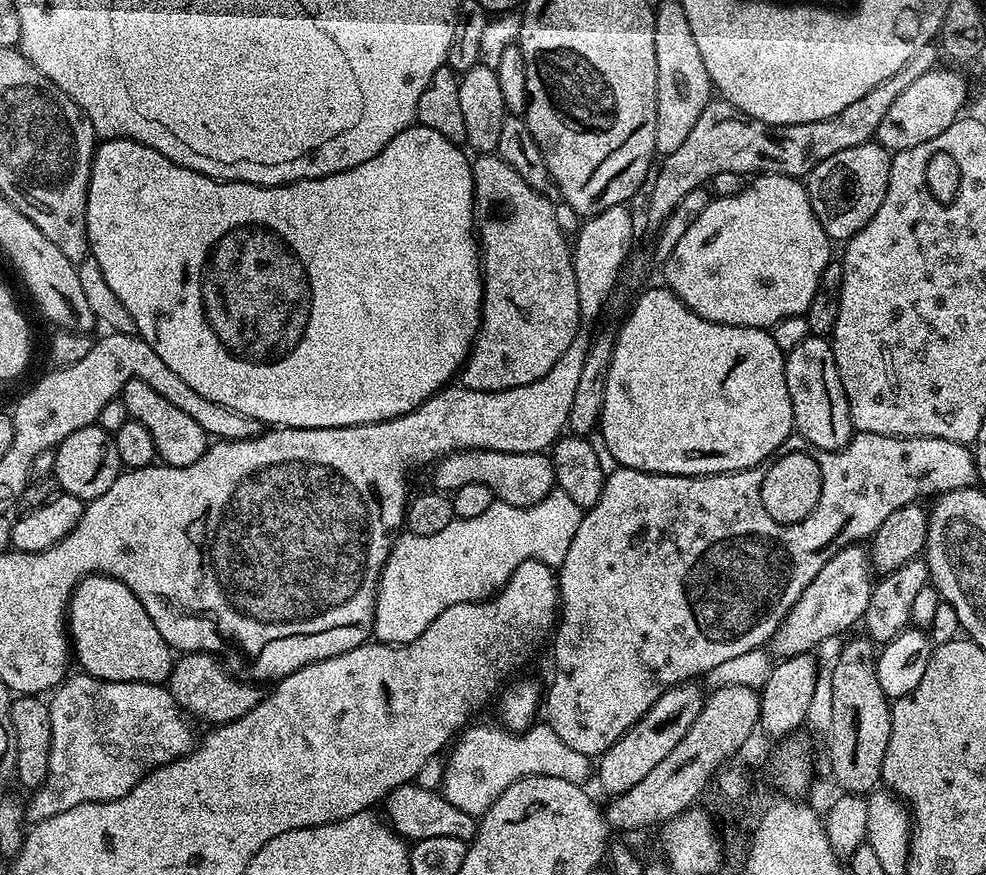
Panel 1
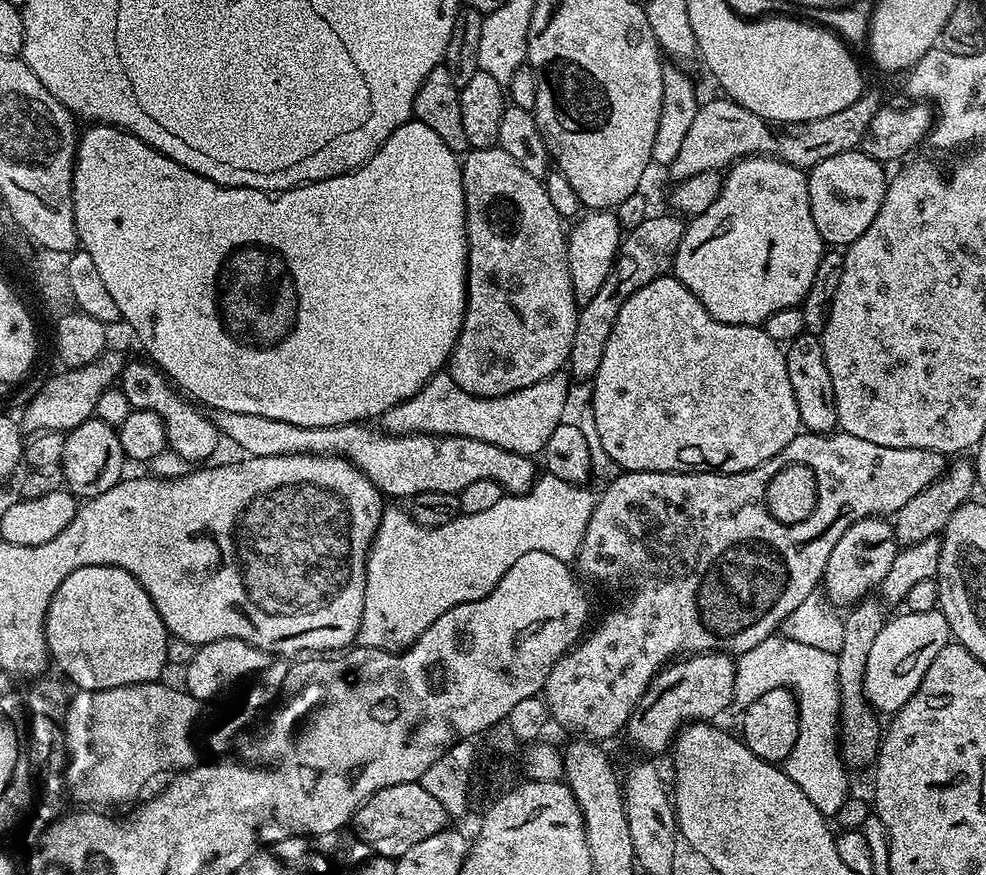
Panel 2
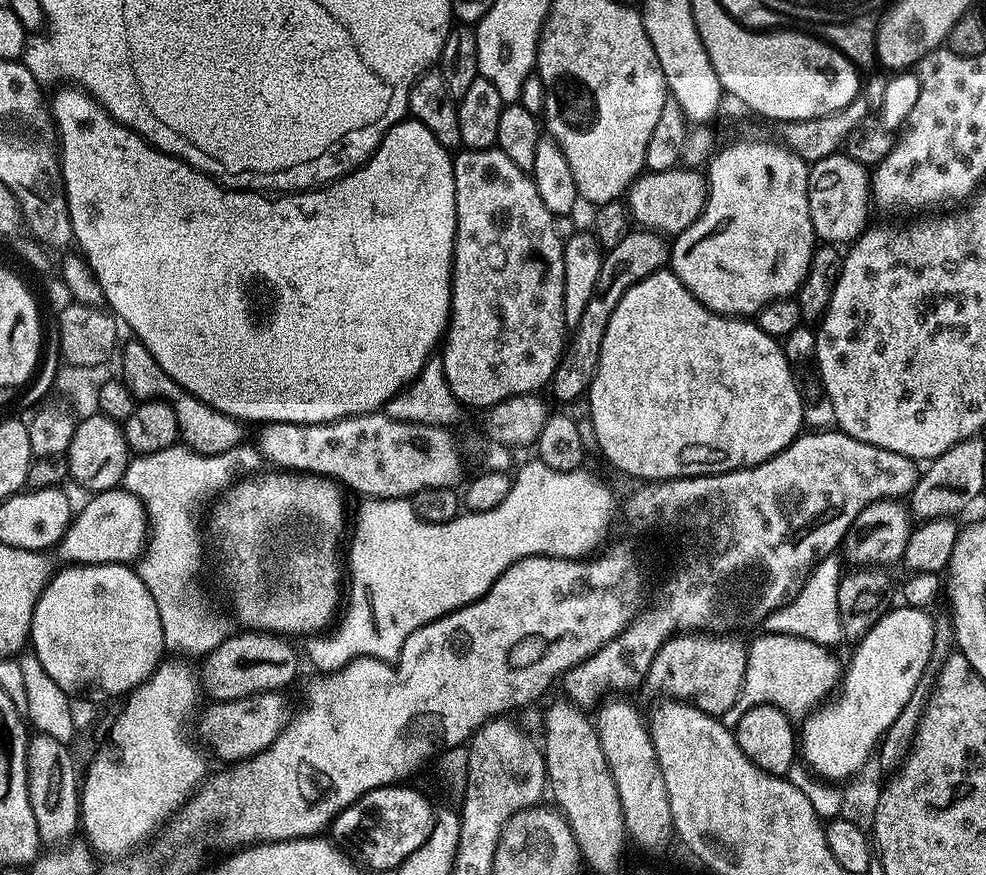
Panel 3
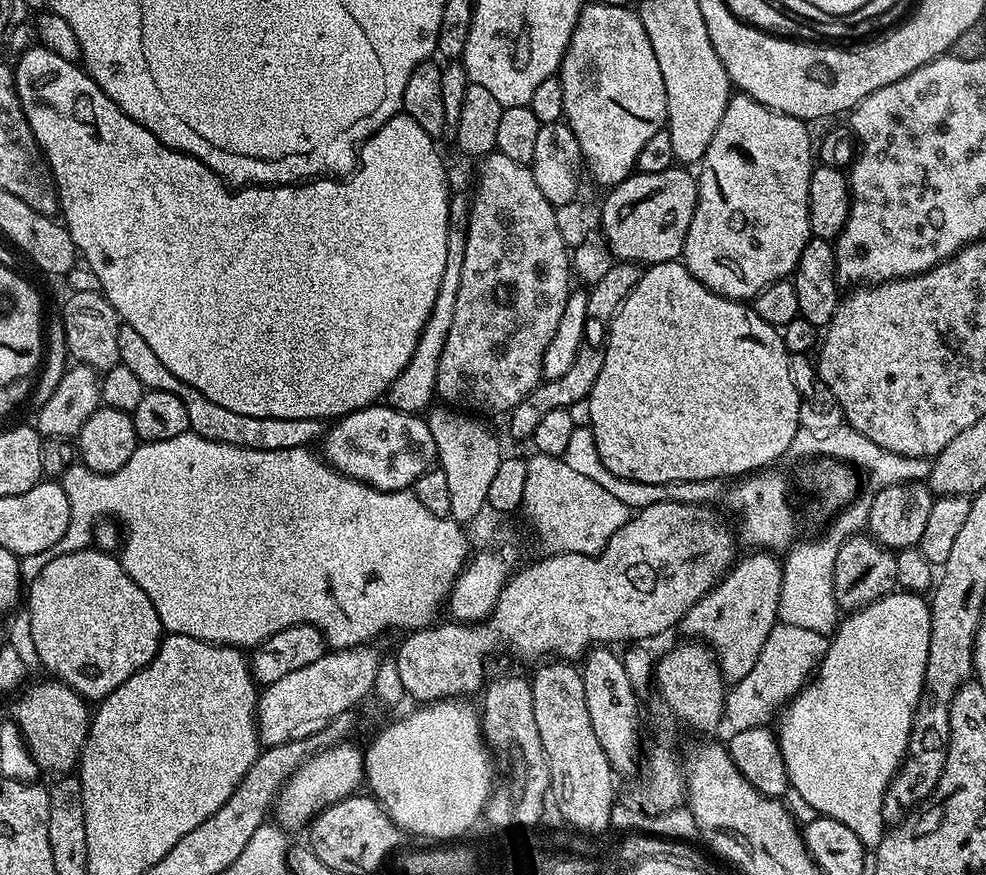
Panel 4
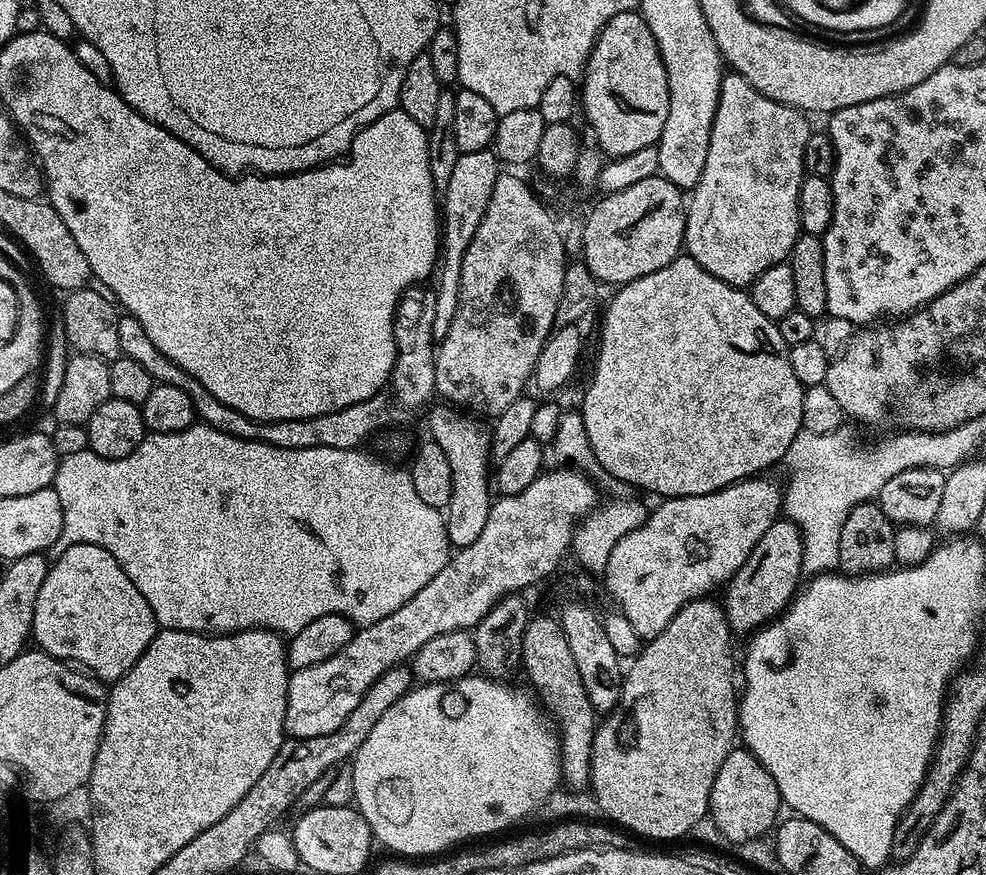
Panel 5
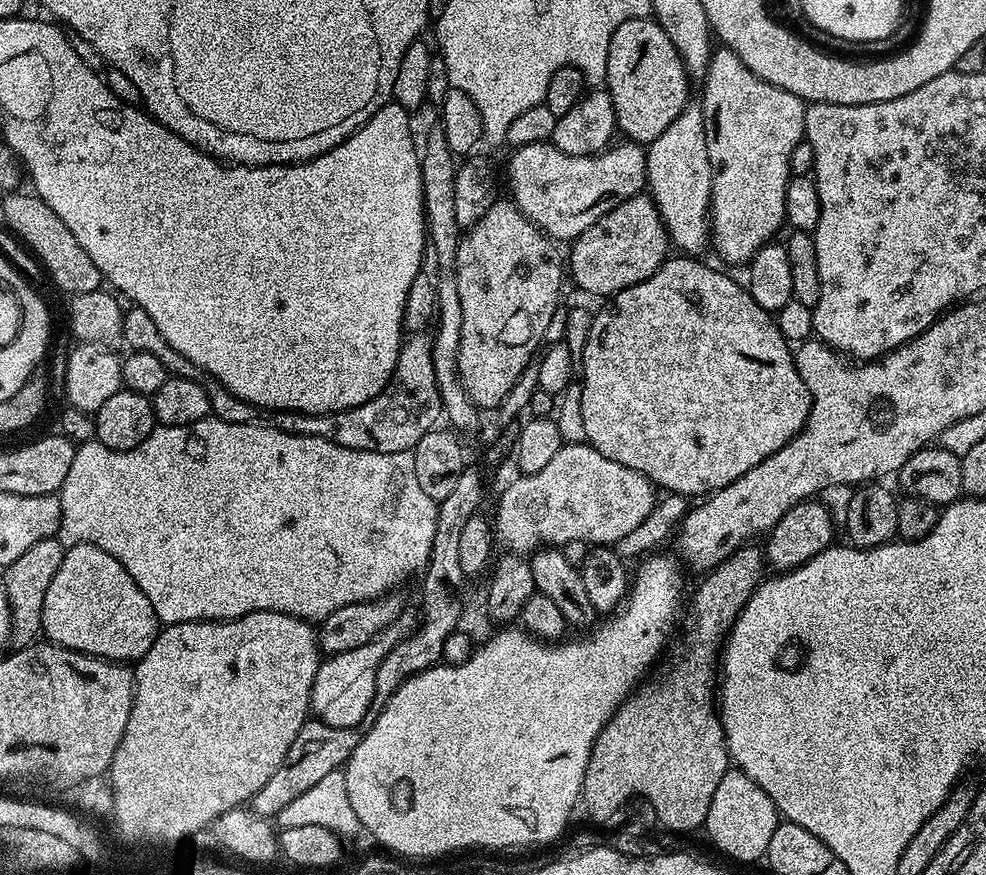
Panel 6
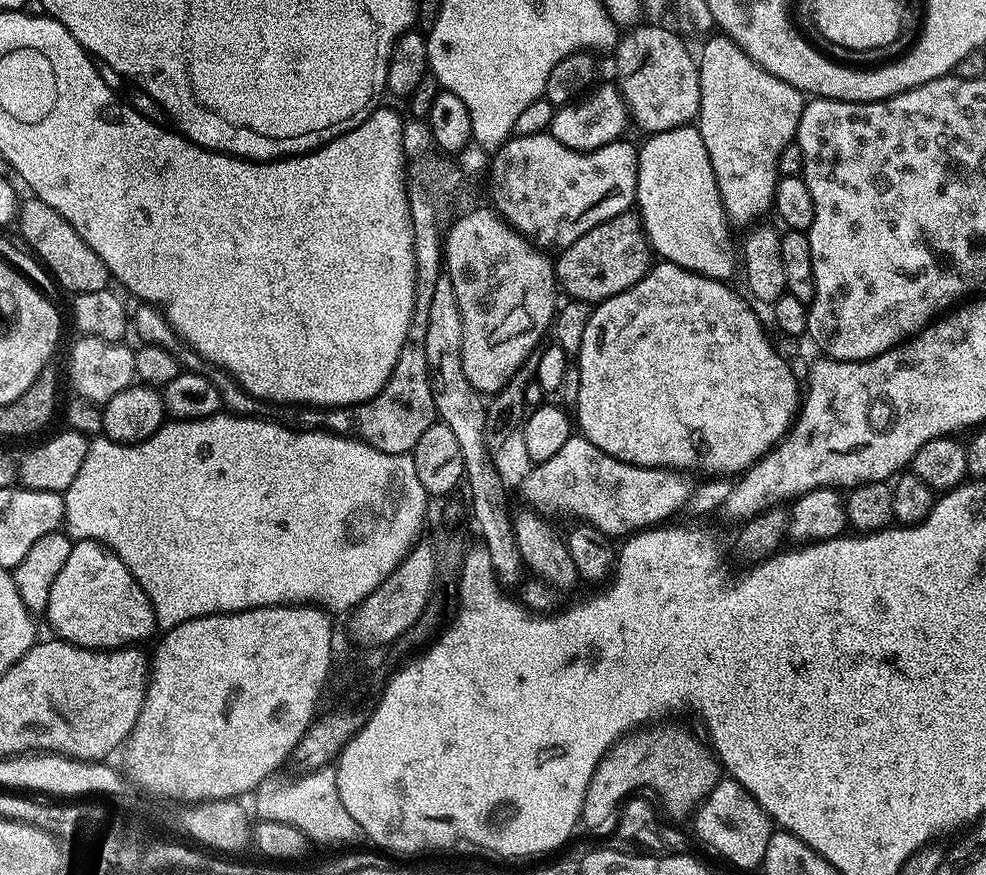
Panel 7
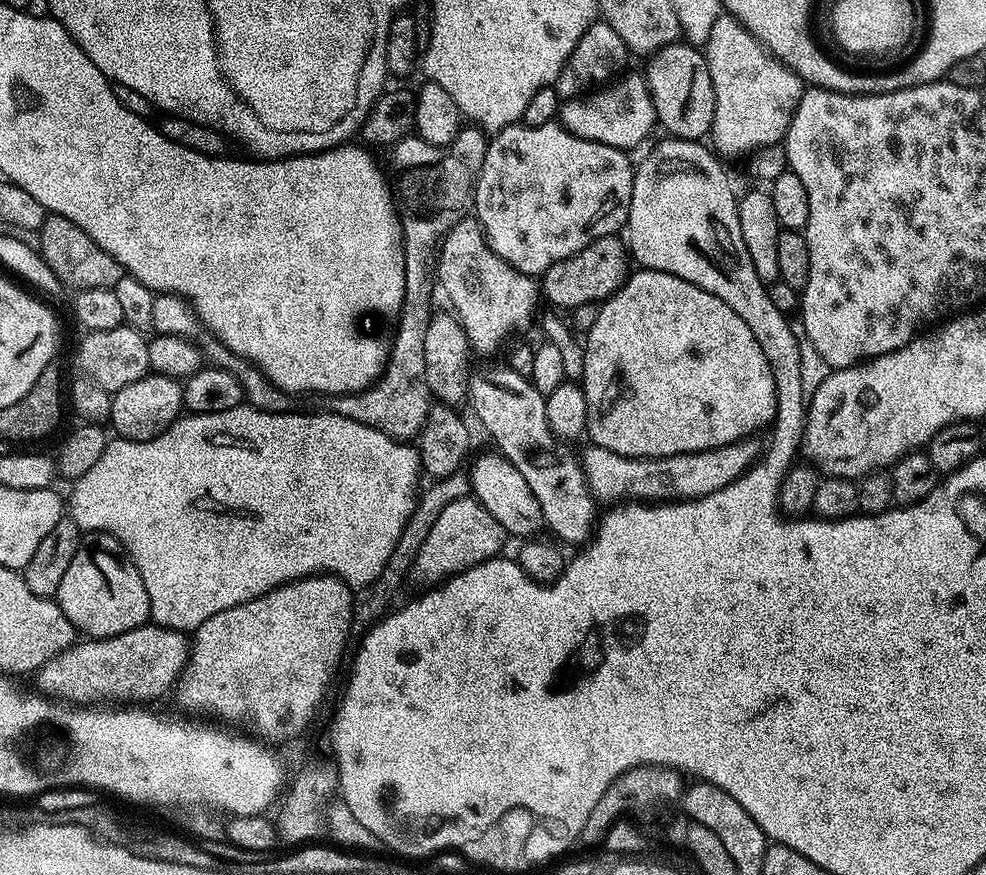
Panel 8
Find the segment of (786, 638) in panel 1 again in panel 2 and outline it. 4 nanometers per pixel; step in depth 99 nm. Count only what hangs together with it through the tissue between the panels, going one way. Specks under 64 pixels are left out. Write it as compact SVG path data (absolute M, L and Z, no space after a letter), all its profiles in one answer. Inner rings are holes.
M868 516L865 520L854 522L854 526L850 526L842 538L838 538L834 550L830 550L822 581L822 592L824 588L823 595L829 605L837 604L840 610L844 610L879 589L898 551L893 525L886 521L879 516Z

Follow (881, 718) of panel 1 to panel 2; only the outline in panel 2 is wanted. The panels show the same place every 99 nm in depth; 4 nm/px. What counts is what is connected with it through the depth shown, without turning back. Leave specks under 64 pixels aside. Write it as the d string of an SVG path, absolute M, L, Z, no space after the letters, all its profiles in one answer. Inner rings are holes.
M865 598L847 609L843 617L844 639L840 652L835 653L838 664L838 690L840 691L840 711L838 723L838 752L843 763L849 769L864 768L873 763L880 750L882 724L876 721L877 713L868 703L868 695L864 692L866 678L866 662L870 662L870 649L874 647L874 638L886 626L882 614L885 605L876 598Z

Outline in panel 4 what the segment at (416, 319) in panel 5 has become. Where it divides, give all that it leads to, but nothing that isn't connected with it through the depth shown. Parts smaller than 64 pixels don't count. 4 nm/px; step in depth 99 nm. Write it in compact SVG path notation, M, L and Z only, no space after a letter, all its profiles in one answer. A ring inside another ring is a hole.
M121 323L118 330L118 354L120 363L124 364L144 384L145 389L166 390L170 394L178 394L186 406L186 414L190 418L189 429L196 435L213 440L219 444L229 444L239 448L254 450L294 450L308 448L319 441L326 431L324 420L314 418L274 418L273 416L251 416L250 414L234 414L234 410L226 410L226 406L218 406L218 402L210 402L198 390L191 388L186 382L174 378L154 350L129 324Z

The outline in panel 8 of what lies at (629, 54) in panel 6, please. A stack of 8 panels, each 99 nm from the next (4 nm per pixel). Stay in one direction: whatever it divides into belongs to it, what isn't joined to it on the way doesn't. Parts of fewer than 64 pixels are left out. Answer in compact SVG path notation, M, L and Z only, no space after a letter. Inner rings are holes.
M677 42L651 53L649 60L652 61L648 64L646 79L659 127L664 127L668 131L665 133L677 140L703 141L712 131L716 101L714 82L710 82L703 51L687 42Z

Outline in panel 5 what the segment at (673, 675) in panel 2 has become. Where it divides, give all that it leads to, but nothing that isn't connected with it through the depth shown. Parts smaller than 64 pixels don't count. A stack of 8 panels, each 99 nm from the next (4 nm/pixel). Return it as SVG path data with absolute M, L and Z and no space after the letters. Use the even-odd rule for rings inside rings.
M787 518L775 520L758 538L758 546L750 550L750 558L723 585L724 613L733 633L751 634L770 620L775 620L796 595L802 584L803 534L794 521ZM801 578L801 580L800 580Z

